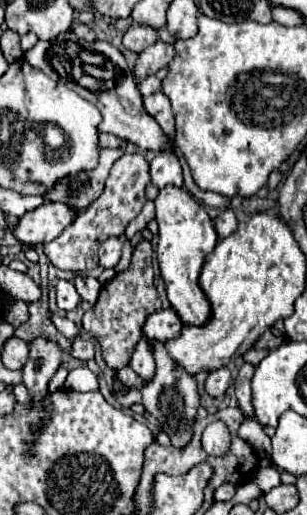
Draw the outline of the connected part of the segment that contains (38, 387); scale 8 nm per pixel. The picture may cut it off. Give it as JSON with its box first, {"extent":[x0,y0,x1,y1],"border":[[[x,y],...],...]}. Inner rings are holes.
{"extent":[23,337,63,401],"border":[[[45,337],[29,341],[29,359],[23,367],[23,383],[31,391],[33,401],[39,401],[49,393],[47,383],[59,369],[61,361],[63,355],[57,341]]]}

